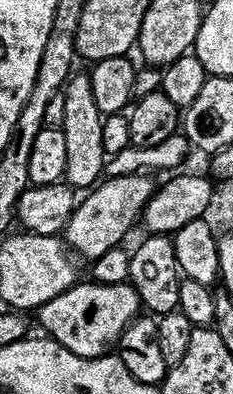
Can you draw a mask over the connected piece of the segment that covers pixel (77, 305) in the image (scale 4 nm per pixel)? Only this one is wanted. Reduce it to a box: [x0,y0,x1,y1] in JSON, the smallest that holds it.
[36,281,142,358]

